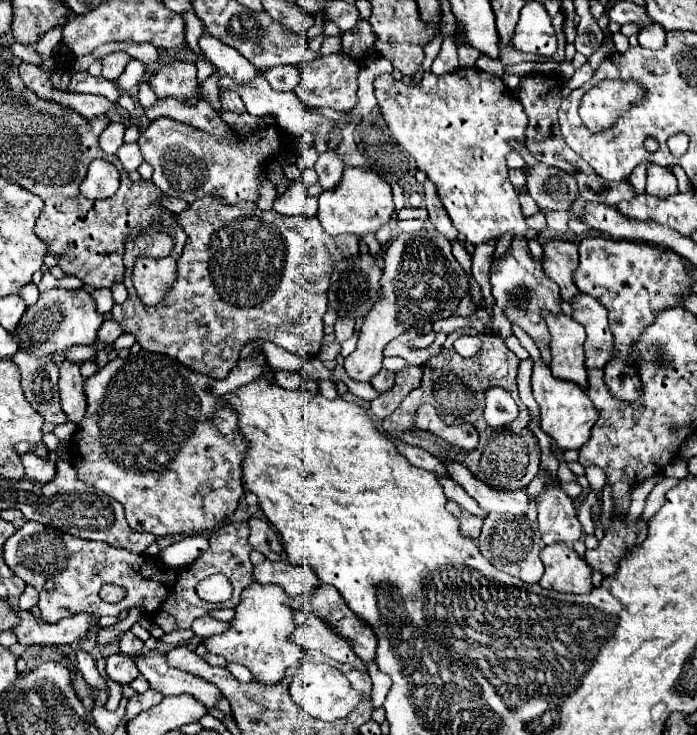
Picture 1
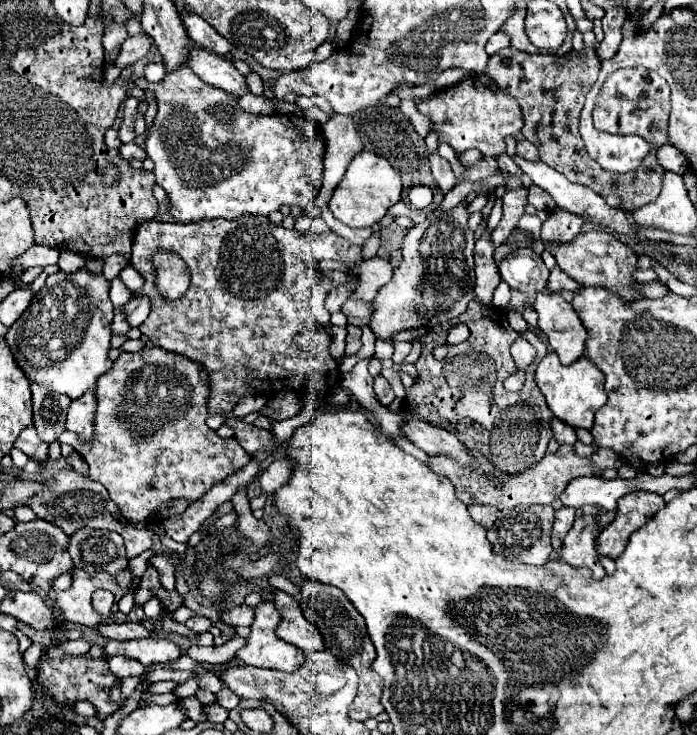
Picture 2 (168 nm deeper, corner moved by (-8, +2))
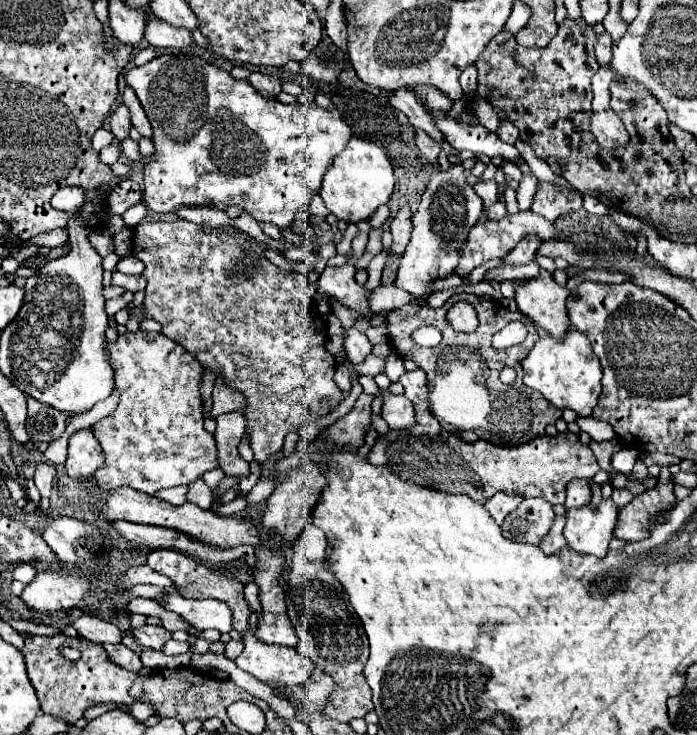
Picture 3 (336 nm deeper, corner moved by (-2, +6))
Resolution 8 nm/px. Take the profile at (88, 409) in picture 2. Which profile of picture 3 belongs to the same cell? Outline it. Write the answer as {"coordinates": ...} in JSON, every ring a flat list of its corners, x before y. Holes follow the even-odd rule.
{"coordinates":[[81,429,71,435,69,455,65,463,65,471,71,477,79,477,79,475,91,477,95,471,103,467,103,463,105,463,105,457,93,433,89,433,87,429]]}

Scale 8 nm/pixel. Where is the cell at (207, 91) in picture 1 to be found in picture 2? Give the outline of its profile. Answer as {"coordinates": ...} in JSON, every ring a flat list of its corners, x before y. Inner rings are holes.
{"coordinates":[[189,67,185,69,177,69,177,71,171,71,163,77,163,81,159,83,149,83,145,81,143,77,139,79,137,83,139,87,143,89,151,89,157,97,157,115,155,115,155,121,145,137,145,151,147,155,153,159,155,163,155,177,157,177,157,185,161,185,169,199,171,199,171,205,169,205,169,213,183,221,183,223,189,223,189,221,199,221,199,219,215,219,215,217,223,217,223,219,235,219,243,213,251,213,251,215,269,215,271,211,279,211,281,205,289,205,289,207,307,207,315,197,317,197,317,189,321,187,321,179,323,179,323,153,325,153,325,137,323,137,323,131,319,127,319,123,311,117,297,117,297,115,267,115,267,117,259,117,259,115,251,115,251,113,245,113,243,109,239,109,235,97,231,97,231,93,223,93,221,89,215,89,213,85,207,85,201,77,197,77]]}

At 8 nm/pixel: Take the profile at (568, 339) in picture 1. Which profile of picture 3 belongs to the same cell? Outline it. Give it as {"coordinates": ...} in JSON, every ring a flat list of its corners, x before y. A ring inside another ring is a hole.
{"coordinates":[[541,269,541,273,529,279,525,285,515,287,515,301,519,311,557,339,561,339,569,329,565,307,567,297,569,289,559,287,553,275,545,269]]}

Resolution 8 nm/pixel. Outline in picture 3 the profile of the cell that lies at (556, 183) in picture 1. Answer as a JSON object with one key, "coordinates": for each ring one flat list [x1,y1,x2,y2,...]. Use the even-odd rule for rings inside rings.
{"coordinates":[[505,119,505,121,501,121,499,127,497,127,497,137,503,139,505,143,511,143,511,145,513,145,513,143,517,141,517,129,513,127,511,121]]}

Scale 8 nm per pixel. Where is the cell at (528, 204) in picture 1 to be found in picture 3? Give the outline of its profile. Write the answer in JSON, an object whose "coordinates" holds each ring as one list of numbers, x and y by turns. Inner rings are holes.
{"coordinates":[[499,199,497,203,493,203,489,209,487,209,487,217,493,219,493,221,499,221,501,217,507,215,507,209,505,209,505,201]]}

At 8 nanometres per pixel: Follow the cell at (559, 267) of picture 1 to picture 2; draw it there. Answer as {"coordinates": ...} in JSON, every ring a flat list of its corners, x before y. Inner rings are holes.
{"coordinates":[[555,209,553,213,549,213,549,219,541,227,541,239,549,247,553,243,555,245,569,243,571,239,575,239,581,233,581,225,583,225,583,221,579,221,579,217,571,217,571,213,567,213,563,209]]}

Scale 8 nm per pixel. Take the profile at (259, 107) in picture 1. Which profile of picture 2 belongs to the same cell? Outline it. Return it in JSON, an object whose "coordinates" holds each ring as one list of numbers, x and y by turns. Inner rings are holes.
{"coordinates":[[201,47,191,49,189,67,209,85,215,85,235,97,243,97,249,91,245,77,231,65,231,61,215,53,209,53]]}

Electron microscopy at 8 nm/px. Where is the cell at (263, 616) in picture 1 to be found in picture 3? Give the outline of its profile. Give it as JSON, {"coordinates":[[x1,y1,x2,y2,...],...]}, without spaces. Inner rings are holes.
{"coordinates":[[249,631,243,643,245,649,235,659,237,667,251,673,255,679,269,685,271,689,295,687,309,681,313,663,301,657,295,649,261,645,261,641,257,641,255,637,255,631]]}

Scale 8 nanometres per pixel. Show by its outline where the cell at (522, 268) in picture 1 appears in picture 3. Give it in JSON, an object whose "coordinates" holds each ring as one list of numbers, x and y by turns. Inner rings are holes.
{"coordinates":[[525,235,525,237,517,243,517,247,513,249,513,253,511,253,509,257,505,257,507,265,515,267,515,265,525,265,525,263,529,263,529,261,533,259,535,249,537,249,539,245,541,245,541,239,539,239,537,235]]}

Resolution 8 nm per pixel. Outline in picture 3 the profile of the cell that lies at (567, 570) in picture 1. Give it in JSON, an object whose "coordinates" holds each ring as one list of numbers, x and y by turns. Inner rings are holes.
{"coordinates":[[601,499,599,507,585,503,577,509,569,509,565,525,567,545,579,553,605,557,613,539,617,515,619,509,613,499]]}

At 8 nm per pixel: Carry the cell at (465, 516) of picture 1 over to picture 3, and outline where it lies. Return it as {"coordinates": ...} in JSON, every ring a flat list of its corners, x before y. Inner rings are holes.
{"coordinates":[[497,493,495,497,491,497,491,499,485,503,485,509,487,509,487,511,491,513,491,517,501,525,503,519,505,519,509,513,513,513,513,511,521,505,523,499,525,499,523,495,505,495,505,493]]}

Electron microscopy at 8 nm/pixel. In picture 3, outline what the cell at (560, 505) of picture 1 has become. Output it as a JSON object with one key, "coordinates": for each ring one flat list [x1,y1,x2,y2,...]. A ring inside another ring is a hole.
{"coordinates":[[555,517,555,523,553,523,553,529,541,539,539,543,539,549,545,553,545,555,551,555,551,553,557,553,561,547,567,545,565,537,563,537,563,527,565,527,565,517]]}

